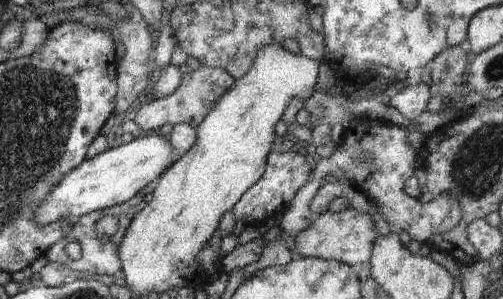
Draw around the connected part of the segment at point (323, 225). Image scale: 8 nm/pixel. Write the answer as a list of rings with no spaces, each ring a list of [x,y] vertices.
[[[349,207],[340,213],[324,212],[314,216],[313,222],[294,237],[294,252],[302,257],[316,257],[344,262],[348,265],[369,263],[374,241],[379,236],[374,219],[368,213]]]

